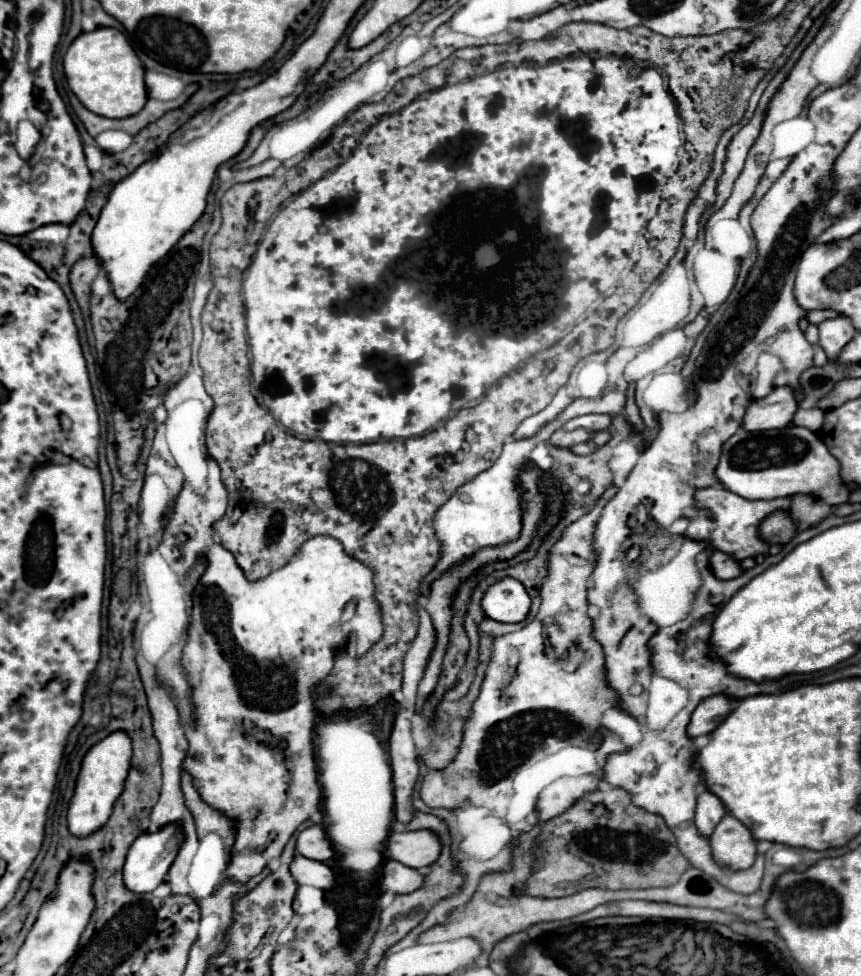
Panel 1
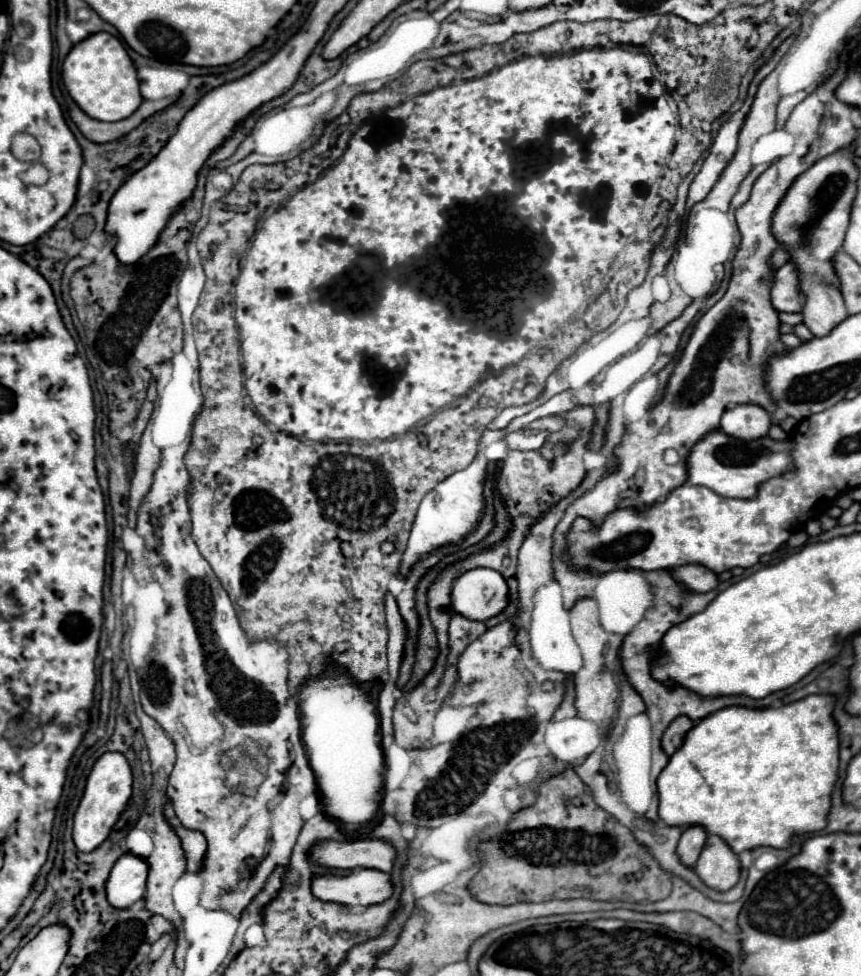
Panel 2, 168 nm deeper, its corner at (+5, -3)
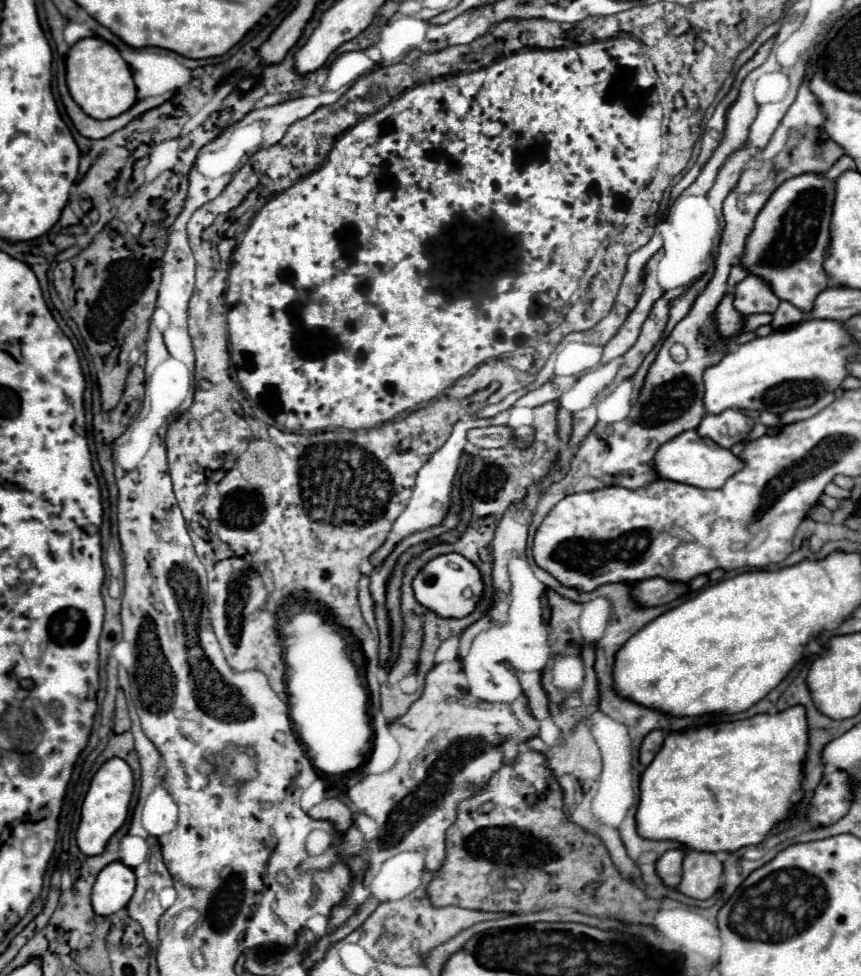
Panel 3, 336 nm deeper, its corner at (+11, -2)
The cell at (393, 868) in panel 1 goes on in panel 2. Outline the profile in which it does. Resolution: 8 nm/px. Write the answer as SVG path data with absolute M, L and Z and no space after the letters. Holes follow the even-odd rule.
M357 870L349 876L315 878L315 896L325 902L339 902L345 906L371 906L385 902L391 892L389 874L379 870Z

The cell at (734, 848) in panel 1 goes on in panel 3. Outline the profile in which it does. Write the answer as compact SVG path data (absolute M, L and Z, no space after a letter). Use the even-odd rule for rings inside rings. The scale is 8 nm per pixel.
M689 849L683 861L683 879L679 891L693 899L709 899L717 889L723 875L723 863L713 853L697 853Z

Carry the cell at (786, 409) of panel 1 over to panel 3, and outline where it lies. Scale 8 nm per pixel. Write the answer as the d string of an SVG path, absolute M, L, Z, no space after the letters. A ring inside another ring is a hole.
M725 409L725 413L717 415L705 415L701 425L697 427L697 433L701 437L709 437L721 447L733 447L735 443L741 443L751 433L755 421L741 413L739 409Z

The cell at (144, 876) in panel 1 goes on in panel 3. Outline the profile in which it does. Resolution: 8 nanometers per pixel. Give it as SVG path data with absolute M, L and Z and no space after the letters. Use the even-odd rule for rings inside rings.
M121 861L109 863L93 885L91 903L97 915L113 915L123 909L135 891L135 873Z

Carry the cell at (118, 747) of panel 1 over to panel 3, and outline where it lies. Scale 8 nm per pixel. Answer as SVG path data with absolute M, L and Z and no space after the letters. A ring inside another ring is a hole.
M113 757L107 763L103 763L101 769L93 775L85 801L81 805L81 821L77 827L77 845L83 855L99 855L105 849L109 837L127 819L131 793L133 793L133 773L129 765L119 757Z

